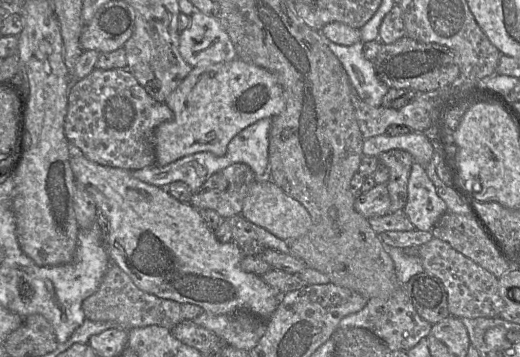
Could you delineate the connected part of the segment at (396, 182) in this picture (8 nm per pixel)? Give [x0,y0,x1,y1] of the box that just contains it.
[377,149,414,213]

